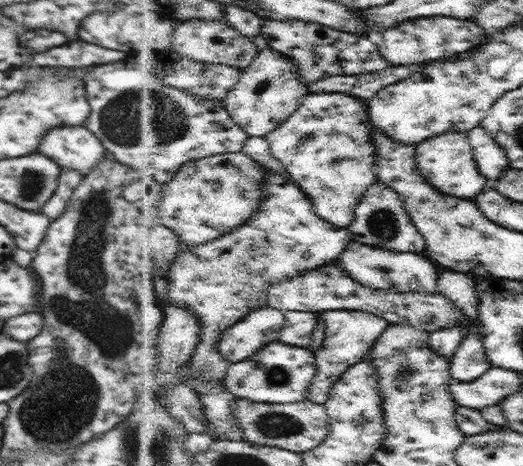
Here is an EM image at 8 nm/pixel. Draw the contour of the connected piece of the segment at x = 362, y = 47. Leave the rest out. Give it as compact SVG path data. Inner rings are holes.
M266 19L262 36L268 41L269 47L295 59L309 87L316 83L316 80L320 81L331 75L340 73L362 75L363 73L385 71L393 65L387 57L381 54L382 50L372 36L350 33L310 21Z

